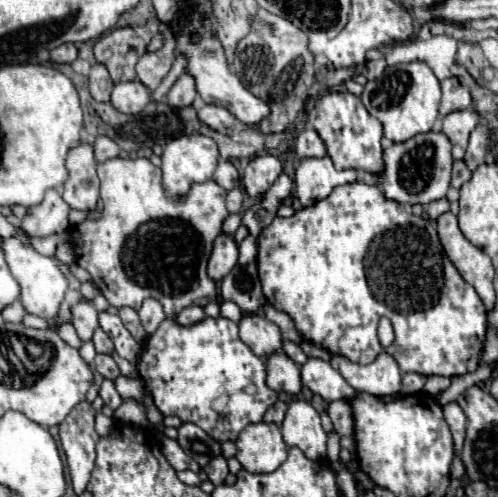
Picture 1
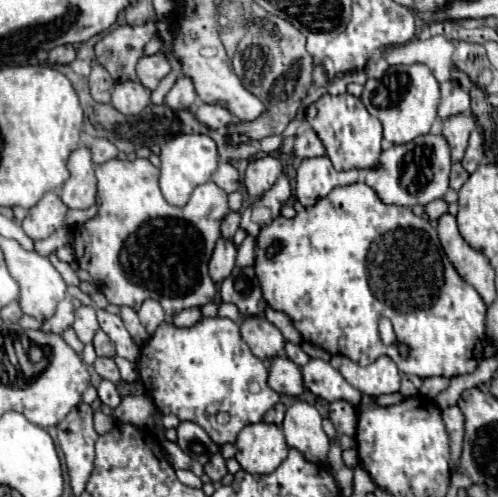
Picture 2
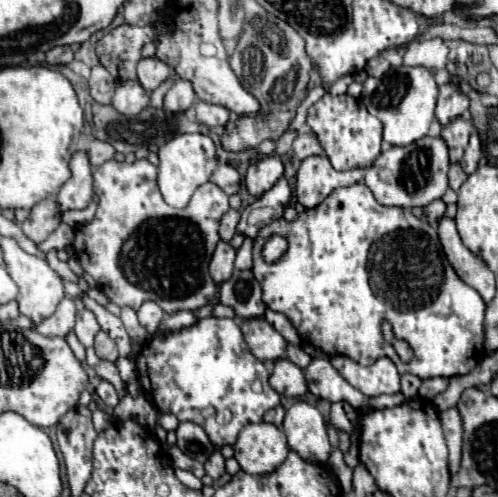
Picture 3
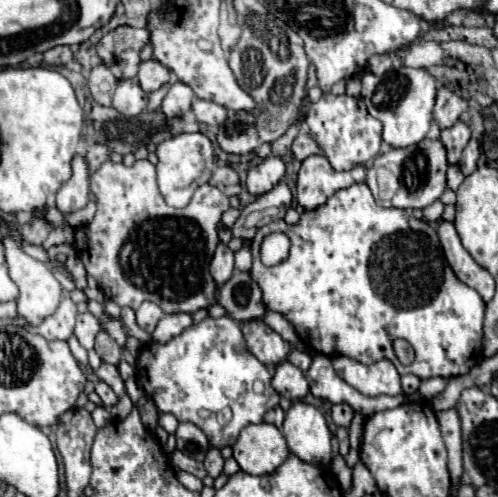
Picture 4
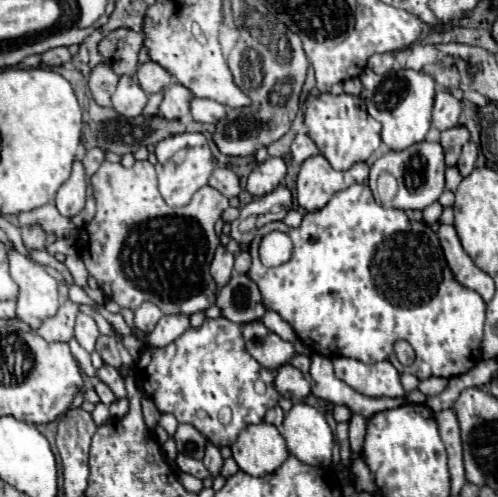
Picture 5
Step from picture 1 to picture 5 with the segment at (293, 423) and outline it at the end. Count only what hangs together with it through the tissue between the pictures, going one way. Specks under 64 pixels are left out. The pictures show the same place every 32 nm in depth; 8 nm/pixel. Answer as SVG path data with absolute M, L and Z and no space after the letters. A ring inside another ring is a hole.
M304 402L294 404L284 418L282 436L290 454L302 462L318 468L332 466L334 436L326 418L314 406Z

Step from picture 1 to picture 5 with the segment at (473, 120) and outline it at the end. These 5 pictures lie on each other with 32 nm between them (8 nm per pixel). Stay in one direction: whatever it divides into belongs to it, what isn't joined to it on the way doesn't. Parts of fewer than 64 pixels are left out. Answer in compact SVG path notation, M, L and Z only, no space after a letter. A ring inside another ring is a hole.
M458 124L458 126L454 126L454 128L442 132L440 144L442 144L444 154L446 154L446 166L454 166L454 164L456 164L456 160L458 160L458 156L460 156L460 152L462 152L462 146L464 146L468 140L470 140L470 132L468 132L468 128L462 126L462 124Z

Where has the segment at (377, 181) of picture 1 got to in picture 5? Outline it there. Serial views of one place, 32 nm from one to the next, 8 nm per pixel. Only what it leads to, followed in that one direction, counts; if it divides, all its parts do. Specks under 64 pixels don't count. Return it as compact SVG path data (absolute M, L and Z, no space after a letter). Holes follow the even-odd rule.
M424 140L424 142L418 142L418 144L414 144L414 146L406 148L406 150L400 150L400 152L390 150L382 158L378 158L370 166L370 176L368 176L368 186L370 186L370 190L372 190L378 204L382 204L380 192L378 192L380 172L392 174L396 178L396 182L398 182L398 192L386 206L400 208L400 210L424 210L426 206L434 204L440 198L440 194L444 192L444 172L446 172L444 150L440 148L438 142ZM410 184L420 184L420 186L410 186Z

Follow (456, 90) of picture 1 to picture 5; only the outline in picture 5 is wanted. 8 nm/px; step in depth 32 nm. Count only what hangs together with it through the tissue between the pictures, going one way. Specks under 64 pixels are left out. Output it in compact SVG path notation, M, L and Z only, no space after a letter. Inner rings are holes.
M438 92L436 102L434 102L434 112L432 112L432 124L438 130L448 130L458 124L458 118L464 110L464 102L454 98L452 92Z

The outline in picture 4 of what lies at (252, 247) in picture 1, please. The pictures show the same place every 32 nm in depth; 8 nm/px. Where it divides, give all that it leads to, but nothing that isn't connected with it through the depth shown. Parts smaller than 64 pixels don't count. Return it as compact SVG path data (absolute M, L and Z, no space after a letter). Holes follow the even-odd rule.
M250 240L244 242L244 246L236 252L236 268L238 270L250 270L252 256L250 256Z

